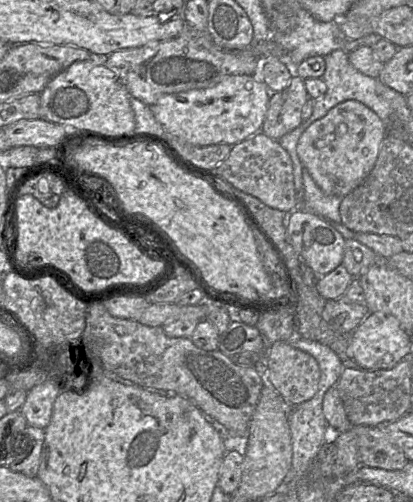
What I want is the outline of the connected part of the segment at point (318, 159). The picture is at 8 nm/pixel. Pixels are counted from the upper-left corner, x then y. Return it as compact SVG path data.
M347 100L305 129L297 143L297 154L325 194L344 197L368 177L386 135L386 123L373 110L359 101Z

